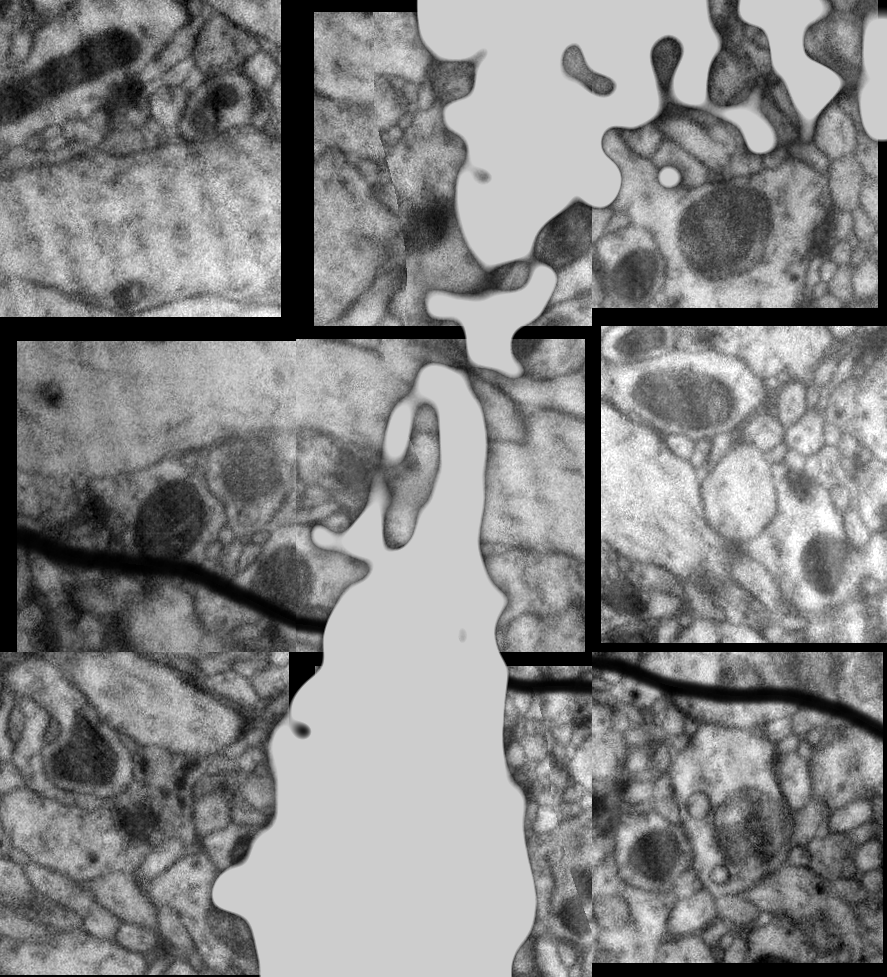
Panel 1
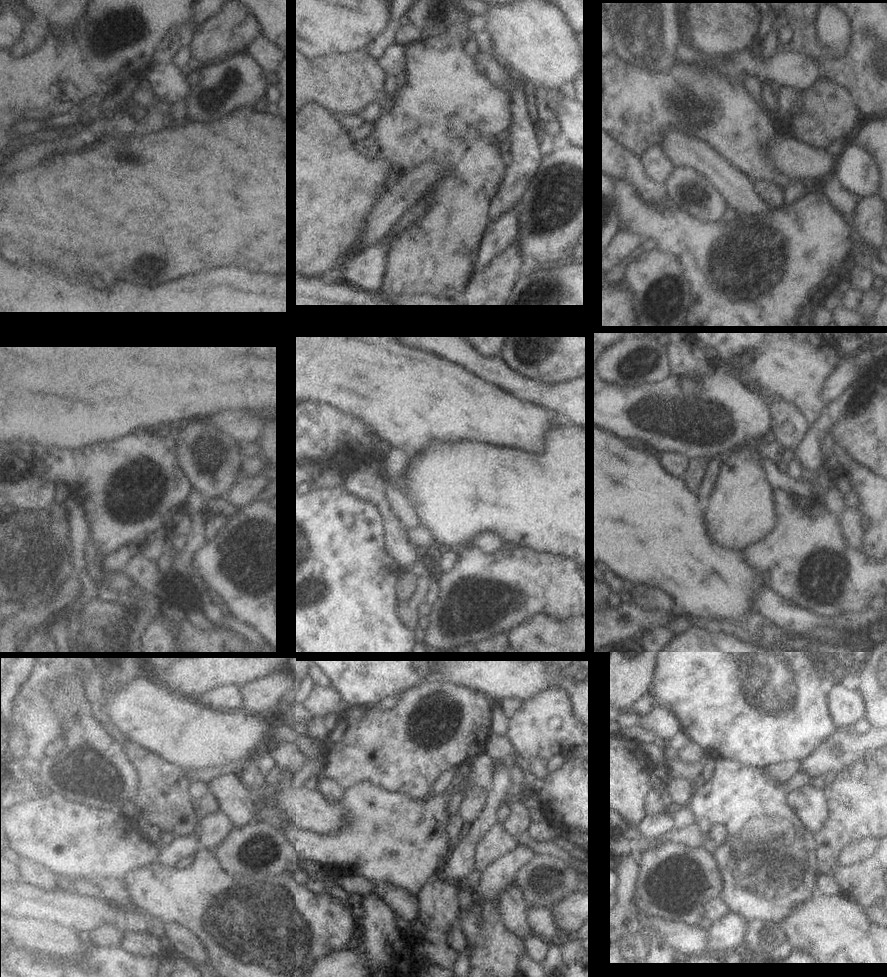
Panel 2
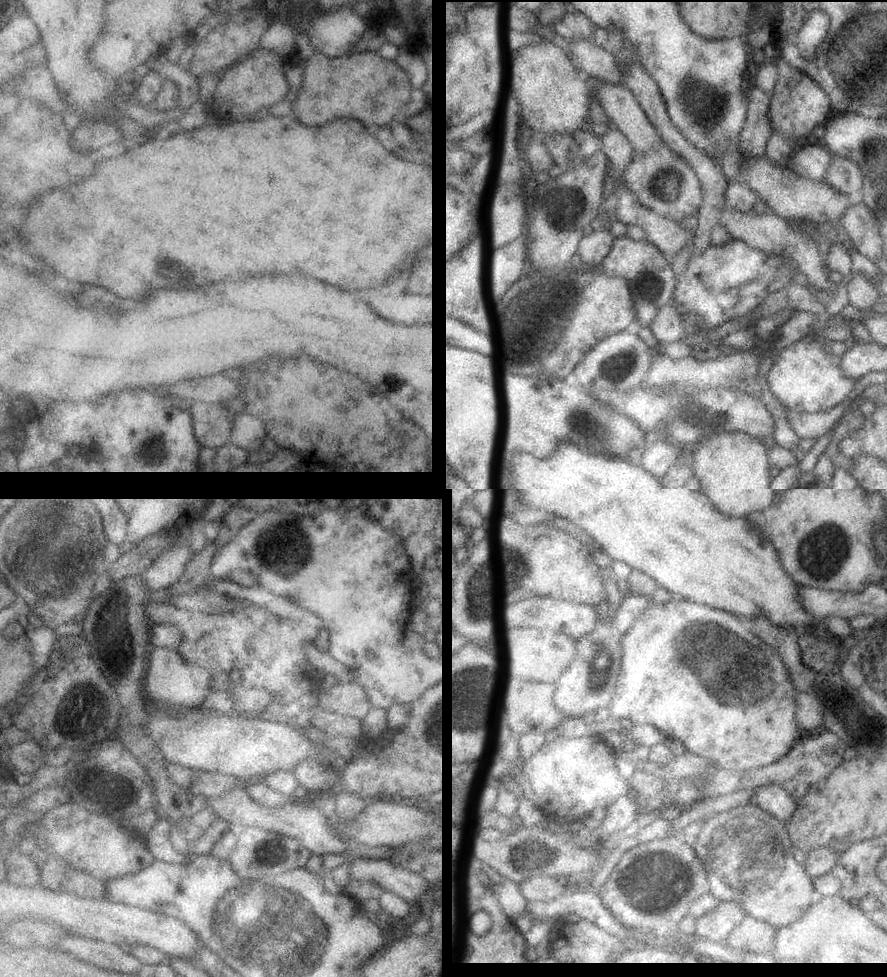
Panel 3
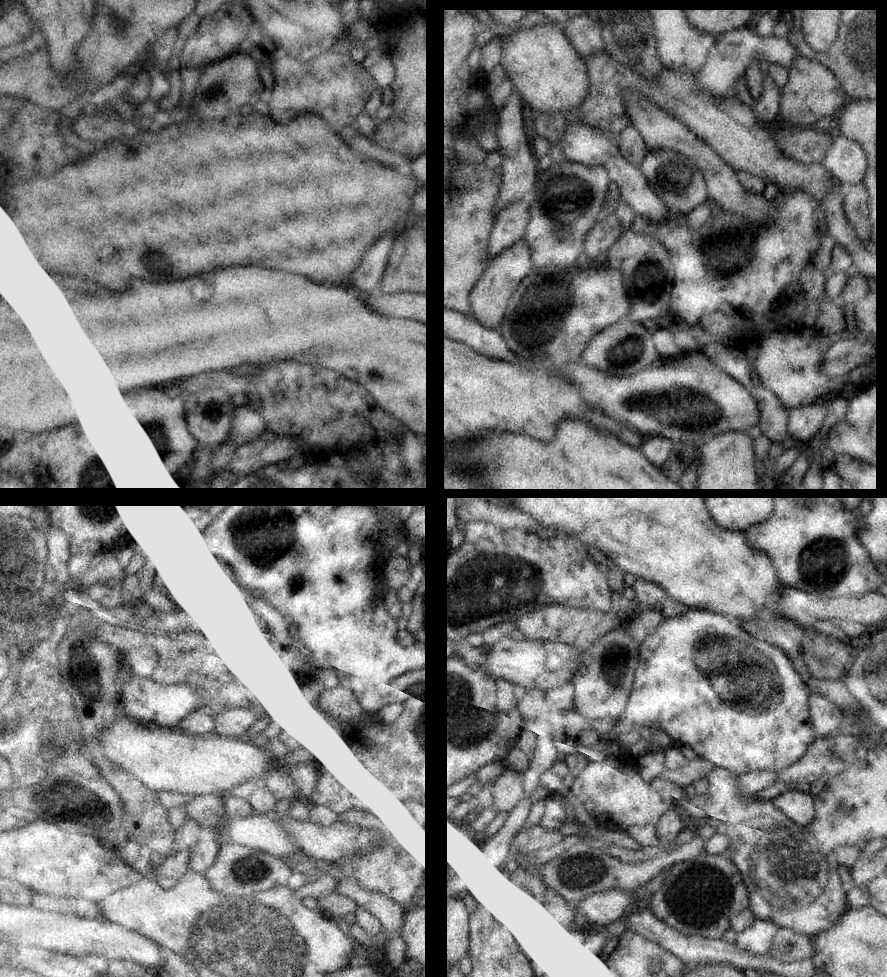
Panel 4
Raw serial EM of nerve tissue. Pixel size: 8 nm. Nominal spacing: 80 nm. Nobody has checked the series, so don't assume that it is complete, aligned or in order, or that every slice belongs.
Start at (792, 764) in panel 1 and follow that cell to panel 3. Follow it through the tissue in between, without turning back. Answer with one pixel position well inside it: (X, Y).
(775, 799)

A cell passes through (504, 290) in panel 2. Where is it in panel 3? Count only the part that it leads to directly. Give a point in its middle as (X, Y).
(503, 268)

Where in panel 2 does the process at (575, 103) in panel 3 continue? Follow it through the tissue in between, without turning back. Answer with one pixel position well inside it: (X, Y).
(533, 37)

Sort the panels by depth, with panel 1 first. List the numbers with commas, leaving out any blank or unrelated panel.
1, 2, 4, 3

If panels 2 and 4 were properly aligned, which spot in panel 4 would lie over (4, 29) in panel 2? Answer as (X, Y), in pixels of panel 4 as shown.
(3, 21)

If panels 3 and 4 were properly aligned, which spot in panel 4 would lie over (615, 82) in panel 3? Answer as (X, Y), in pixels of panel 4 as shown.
(621, 71)

